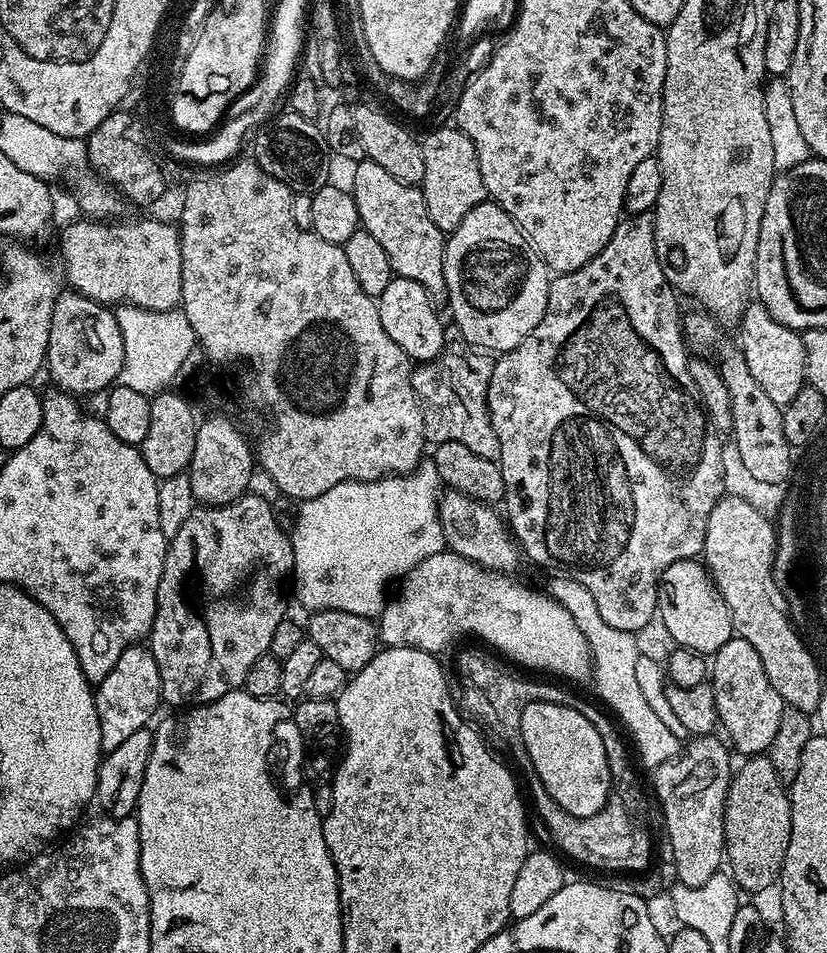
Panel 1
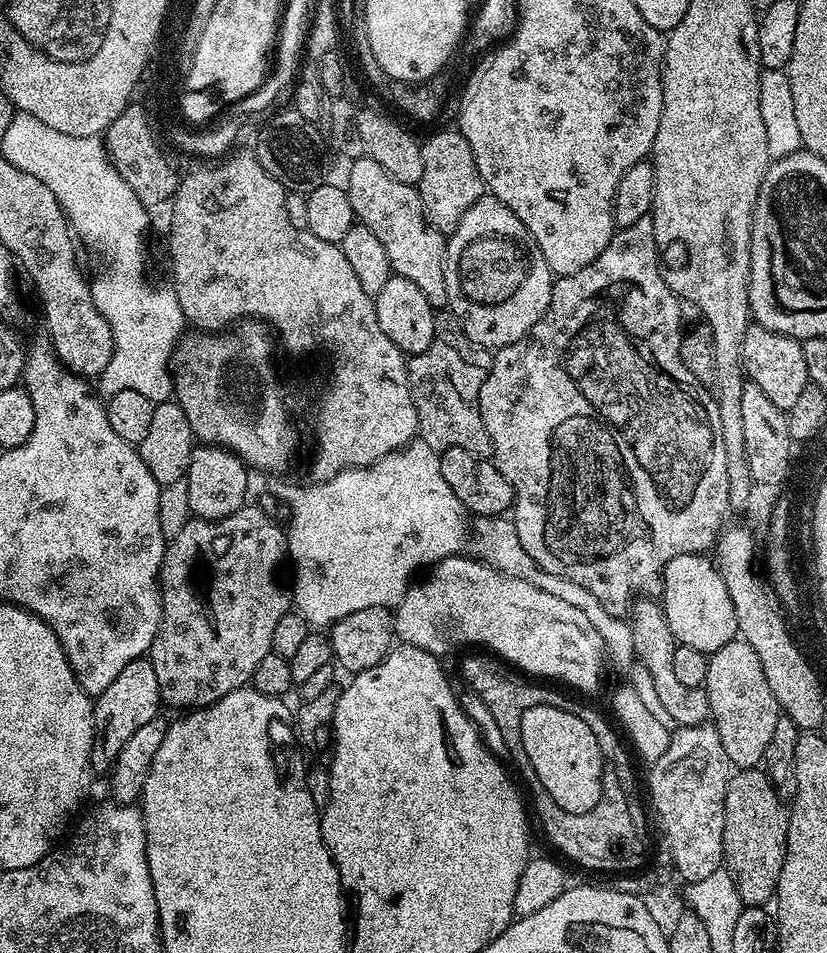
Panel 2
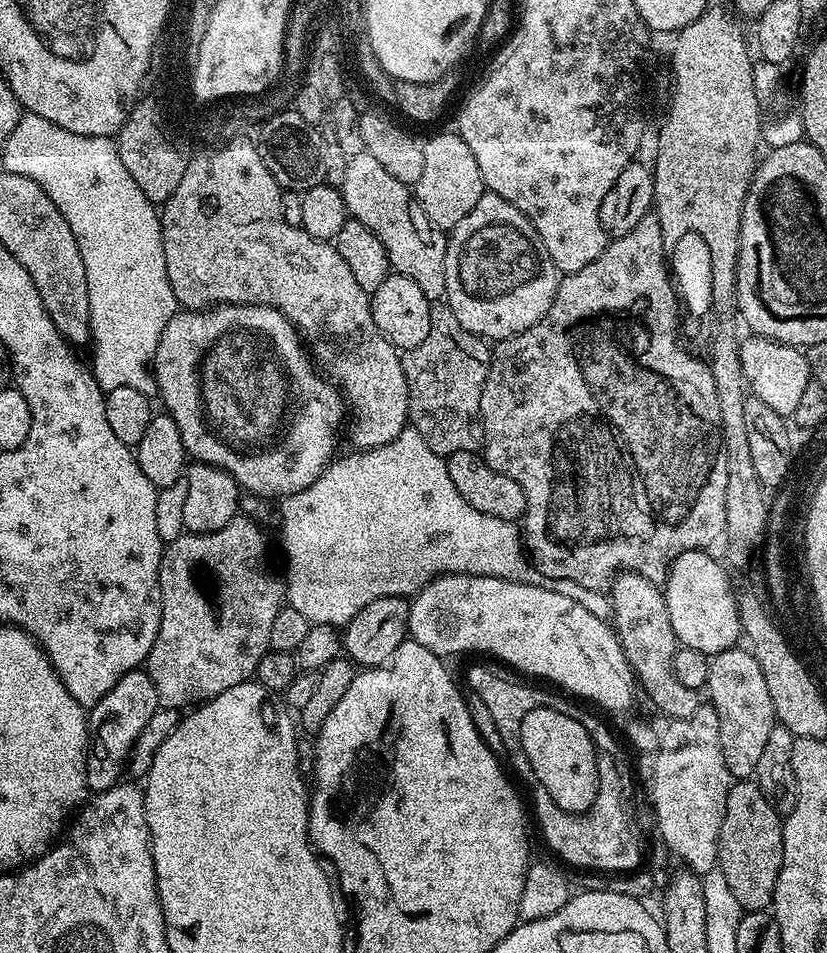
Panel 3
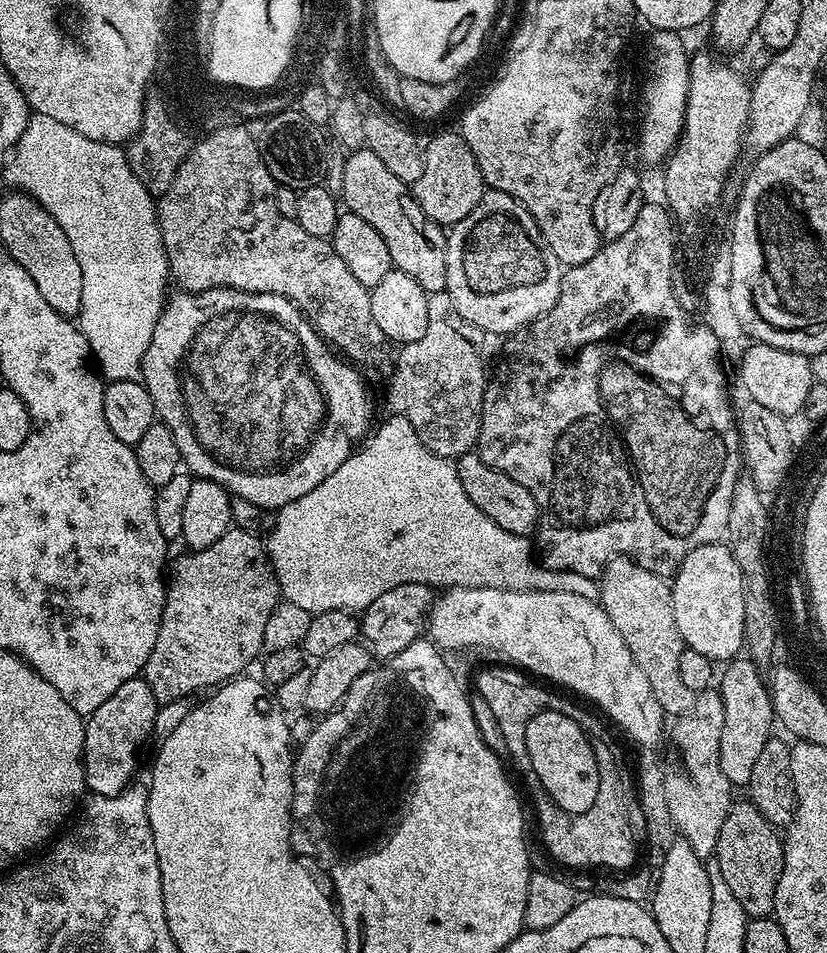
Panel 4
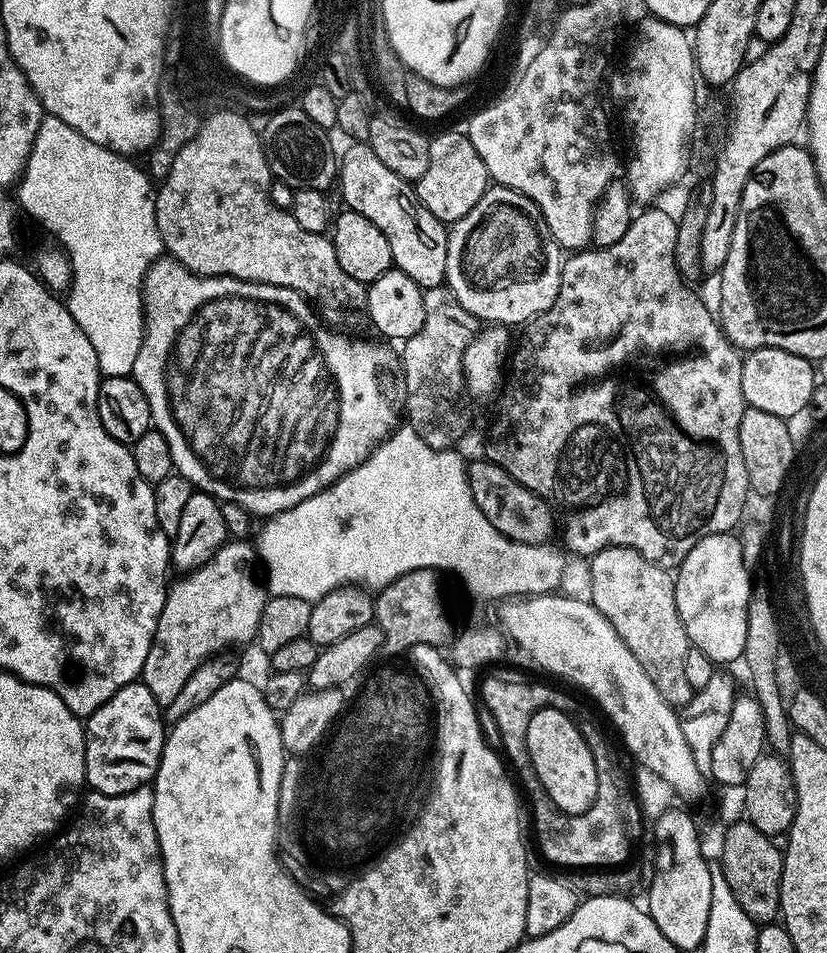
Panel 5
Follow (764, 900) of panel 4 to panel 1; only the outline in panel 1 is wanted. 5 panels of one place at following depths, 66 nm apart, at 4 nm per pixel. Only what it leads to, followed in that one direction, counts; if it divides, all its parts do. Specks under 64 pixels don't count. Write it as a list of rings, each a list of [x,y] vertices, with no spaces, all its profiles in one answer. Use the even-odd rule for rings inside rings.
[[[766,754],[750,756],[732,773],[732,781],[726,794],[724,807],[724,855],[730,875],[741,889],[748,892],[760,892],[777,883],[786,858],[786,846],[790,846],[792,829],[792,802],[786,791],[785,781],[781,780],[774,762]]]

